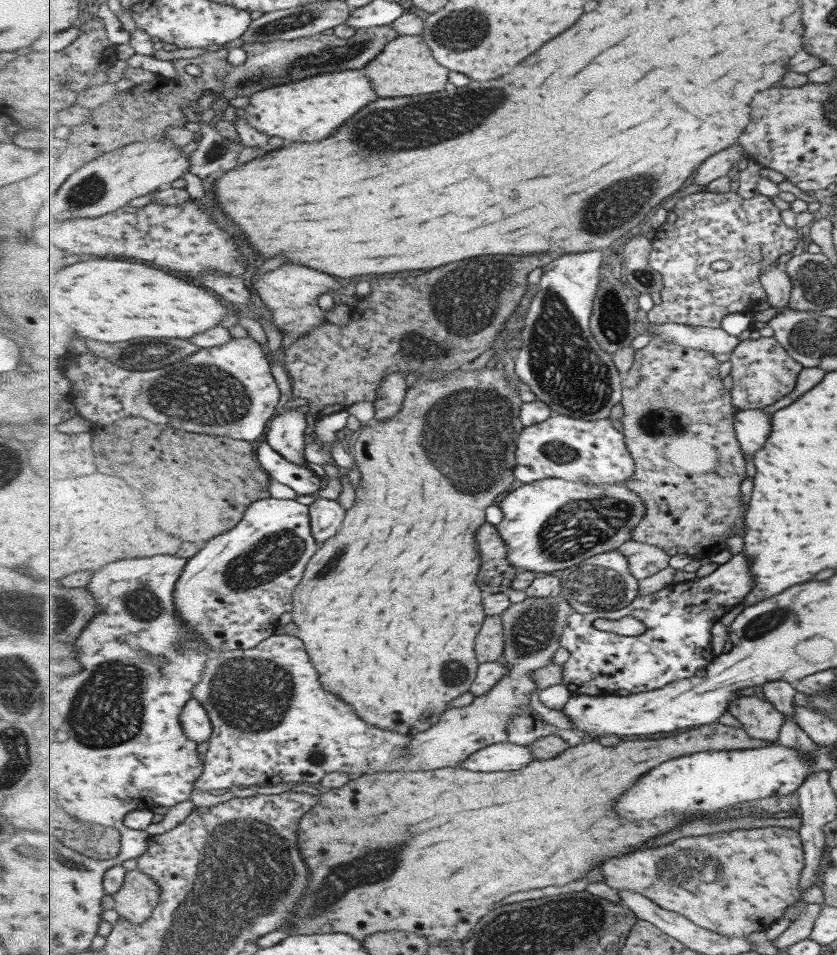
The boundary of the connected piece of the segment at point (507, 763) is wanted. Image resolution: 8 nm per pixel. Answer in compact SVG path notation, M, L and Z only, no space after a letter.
M508 741L477 751L460 767L475 772L507 772L525 768L531 761L535 761L535 754L529 747Z

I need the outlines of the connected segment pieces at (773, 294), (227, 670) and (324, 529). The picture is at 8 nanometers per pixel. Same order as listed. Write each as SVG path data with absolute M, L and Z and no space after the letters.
M785 265L770 268L762 274L761 282L768 292L767 302L777 312L789 308L789 302L793 290L793 281L787 273Z
M295 633L273 635L270 639L263 640L263 642L258 644L255 648L227 652L221 651L212 655L210 659L207 660L206 674L203 676L200 684L197 684L195 688L194 699L199 700L203 704L207 713L210 714L211 722L214 724L214 735L209 741L209 748L205 754L205 770L203 770L203 774L196 780L194 790L221 790L221 788L233 790L236 786L254 788L267 784L289 782L302 782L317 786L329 772L347 772L347 774L351 774L352 778L356 778L375 773L387 773L389 768L392 768L393 771L396 765L412 763L409 762L409 760L411 760L411 757L409 757L411 753L409 753L409 751L414 736L400 734L399 732L377 727L377 725L367 722L363 717L357 714L355 708L351 706L351 704L347 704L341 696L327 692L327 690L323 688L319 670L315 668L315 664L311 662L311 658L309 658L309 654L307 654L305 641L296 636Z
M317 498L310 506L312 532L320 546L337 534L346 517L345 508L336 500Z

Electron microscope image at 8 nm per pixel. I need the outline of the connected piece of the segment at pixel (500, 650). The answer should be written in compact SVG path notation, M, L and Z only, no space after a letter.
M501 615L485 619L476 639L476 655L480 664L499 661L505 652L505 626Z

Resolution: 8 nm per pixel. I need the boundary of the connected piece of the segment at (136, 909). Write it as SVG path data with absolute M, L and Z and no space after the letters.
M134 869L127 871L123 887L113 896L113 907L119 918L141 925L152 916L161 900L161 885L151 875Z

